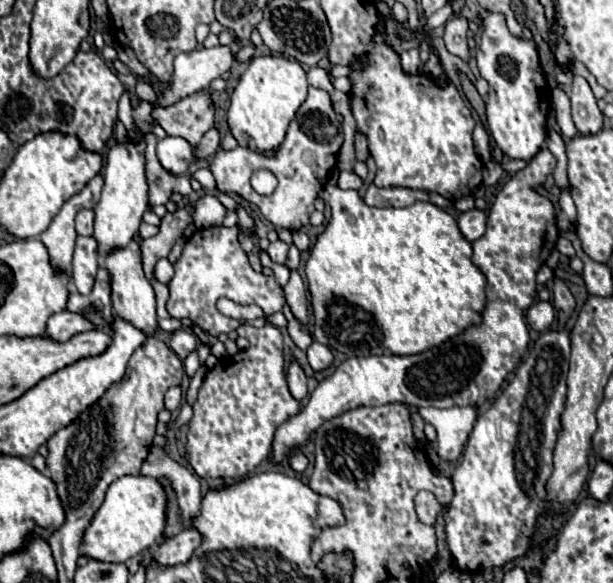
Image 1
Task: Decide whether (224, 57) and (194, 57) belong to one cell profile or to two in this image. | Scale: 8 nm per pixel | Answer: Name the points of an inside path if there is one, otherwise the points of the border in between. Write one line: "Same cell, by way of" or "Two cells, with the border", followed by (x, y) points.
Same cell, by way of (209, 57)

